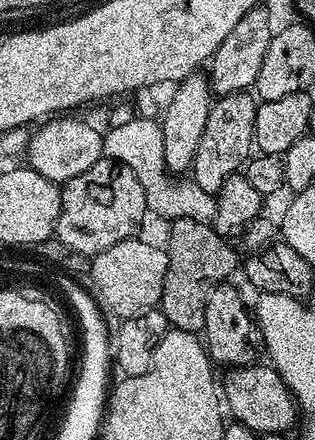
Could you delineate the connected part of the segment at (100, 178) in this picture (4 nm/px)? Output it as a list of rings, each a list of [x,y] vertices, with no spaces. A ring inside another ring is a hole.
[[[102,157],[94,168],[60,186],[60,215],[55,237],[70,248],[91,256],[133,237],[148,210],[142,184],[126,164]]]

